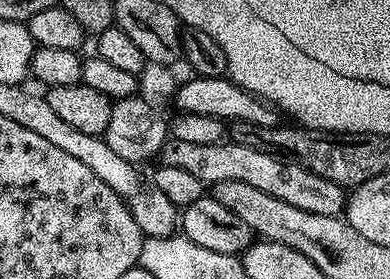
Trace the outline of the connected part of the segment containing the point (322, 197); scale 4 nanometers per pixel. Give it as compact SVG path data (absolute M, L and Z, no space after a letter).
M170 137L163 144L159 162L163 166L180 168L182 172L188 172L190 176L196 176L198 180L206 184L212 184L219 180L243 180L243 184L251 184L254 188L260 188L262 192L267 192L267 196L275 196L287 204L292 204L294 208L303 208L303 212L340 215L344 211L347 201L346 187L335 184L323 176L315 176L315 172L303 168L295 161L278 158L277 155L268 154L265 150L247 148L243 144L235 144L228 140L222 140L215 144L190 144L184 140Z

